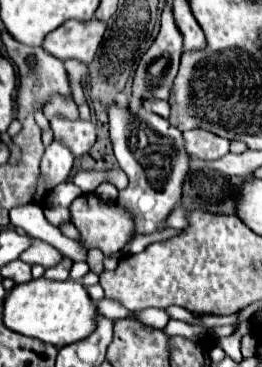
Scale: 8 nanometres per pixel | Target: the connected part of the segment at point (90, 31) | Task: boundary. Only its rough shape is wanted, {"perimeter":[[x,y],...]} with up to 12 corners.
{"perimeter":[[65,22],[43,48],[59,60],[91,64],[107,24]]}

